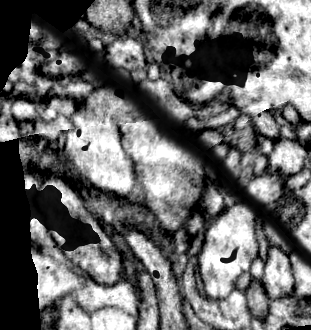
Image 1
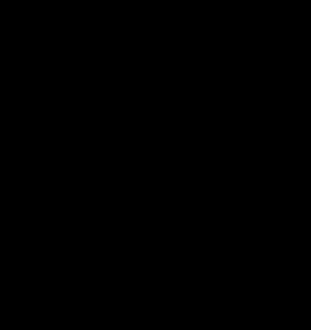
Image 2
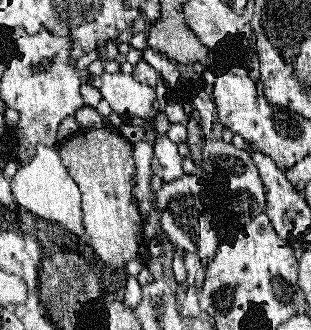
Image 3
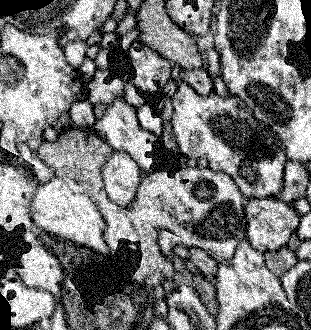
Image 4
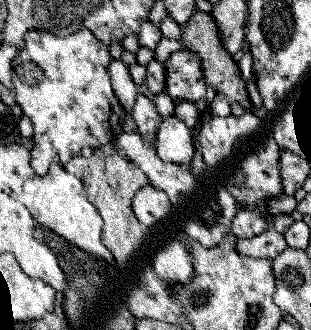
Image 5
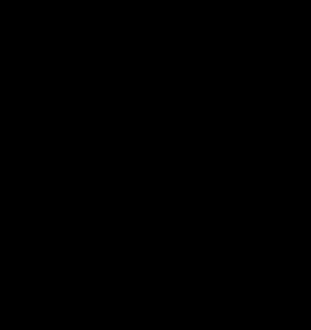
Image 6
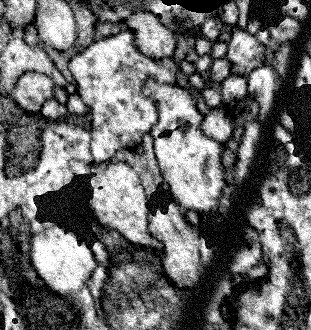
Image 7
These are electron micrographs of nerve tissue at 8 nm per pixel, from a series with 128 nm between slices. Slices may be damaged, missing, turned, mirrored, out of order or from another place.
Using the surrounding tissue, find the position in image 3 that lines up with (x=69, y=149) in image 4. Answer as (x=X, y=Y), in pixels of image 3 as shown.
(x=91, y=150)

